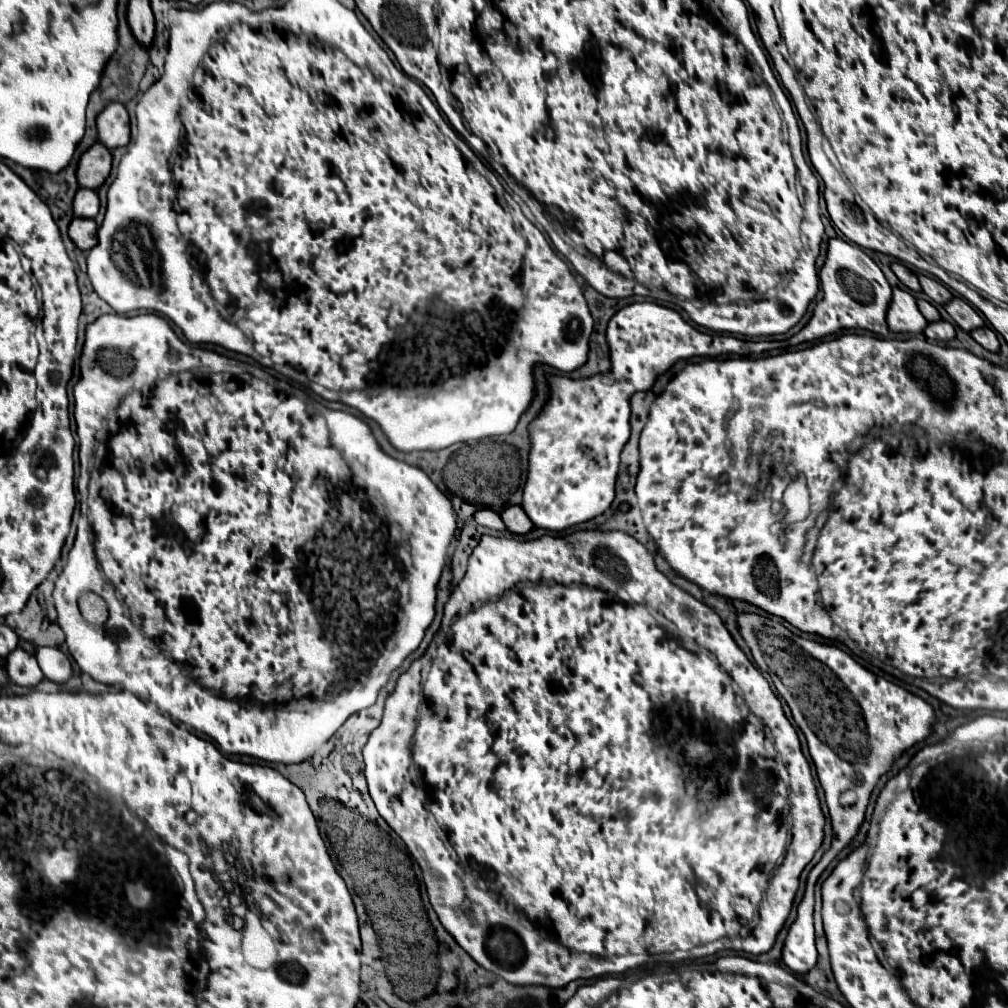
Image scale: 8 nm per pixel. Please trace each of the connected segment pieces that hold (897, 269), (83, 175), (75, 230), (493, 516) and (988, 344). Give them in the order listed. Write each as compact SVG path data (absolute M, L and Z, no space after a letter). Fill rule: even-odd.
M894 262L894 264L892 264L892 272L898 276L898 280L900 280L906 288L910 288L910 290L914 290L914 292L920 292L920 290L922 290L922 288L920 288L920 282L918 282L918 276L916 276L908 266Z
M100 142L90 146L78 162L76 168L76 178L80 188L90 188L96 190L104 184L112 168L112 154L108 148L104 148Z
M74 218L68 226L68 236L84 252L90 250L92 246L96 246L96 242L98 242L96 224L94 224L94 220L88 220L88 218Z
M480 508L480 510L476 510L476 512L474 512L472 520L474 520L476 524L484 526L484 528L504 530L504 522L502 522L502 520L500 520L500 516L498 516L496 512L492 512L492 510L484 510L484 508Z
M986 326L970 332L970 336L972 336L980 346L984 346L984 348L990 350L990 352L998 352L998 350L1000 350L1000 342L998 342L996 334L994 334L990 328L986 328Z

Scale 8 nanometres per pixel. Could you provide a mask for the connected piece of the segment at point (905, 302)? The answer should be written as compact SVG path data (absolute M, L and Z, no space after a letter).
M894 288L894 298L890 302L886 322L892 332L908 334L920 334L928 324L916 306L916 298L900 288Z

